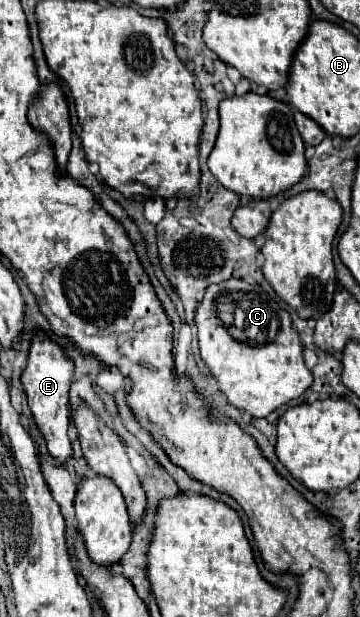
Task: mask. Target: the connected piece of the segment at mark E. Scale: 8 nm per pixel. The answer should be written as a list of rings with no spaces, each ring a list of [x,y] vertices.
[[[37,331],[31,343],[27,369],[21,375],[21,385],[27,395],[29,411],[35,419],[37,429],[47,441],[47,449],[53,459],[59,463],[67,463],[71,457],[71,441],[67,437],[69,429],[69,389],[73,381],[73,361],[65,355],[65,349],[53,343],[45,331]]]

